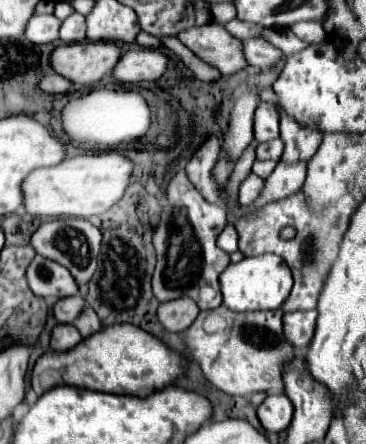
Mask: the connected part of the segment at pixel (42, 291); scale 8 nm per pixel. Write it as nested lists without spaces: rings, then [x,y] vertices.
[[[35,255],[27,269],[27,283],[29,289],[43,299],[47,297],[61,299],[77,293],[77,283],[71,277],[71,273],[65,267],[57,265],[55,261],[49,261],[39,255]]]

